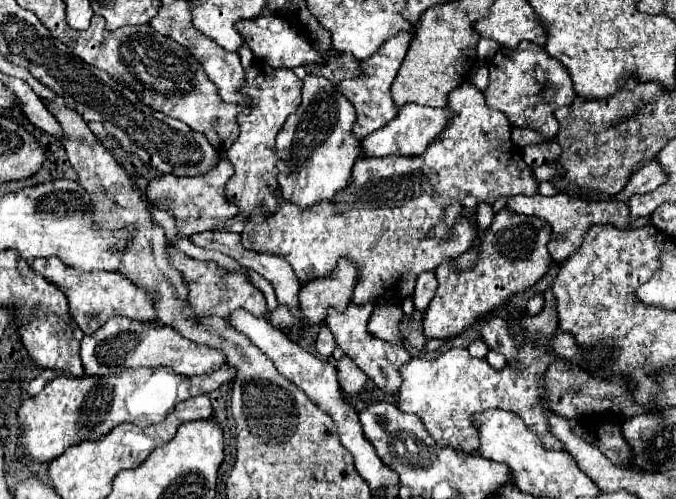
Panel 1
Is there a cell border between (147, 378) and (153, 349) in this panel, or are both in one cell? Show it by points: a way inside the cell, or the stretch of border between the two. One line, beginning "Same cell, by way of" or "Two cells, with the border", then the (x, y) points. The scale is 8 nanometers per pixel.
Two cells, with the border (93, 375), (105, 376), (109, 372), (140, 367), (165, 367), (178, 375), (188, 377), (204, 375)

